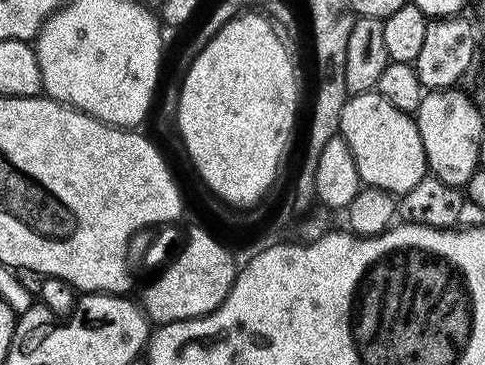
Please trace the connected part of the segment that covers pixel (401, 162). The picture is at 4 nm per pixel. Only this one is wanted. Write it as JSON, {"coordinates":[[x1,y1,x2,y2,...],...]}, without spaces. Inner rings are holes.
{"coordinates":[[373,90,349,95,346,106,342,106,339,135,354,154,361,185,386,190,401,198,429,175,426,150,415,119,398,110,398,106,380,92]]}

